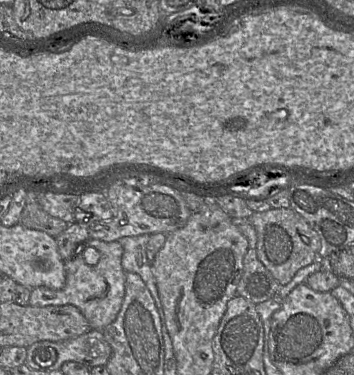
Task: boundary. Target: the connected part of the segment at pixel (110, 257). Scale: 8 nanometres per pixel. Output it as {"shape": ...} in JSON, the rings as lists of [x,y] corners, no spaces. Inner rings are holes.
{"shape":[[[89,238],[65,264],[66,283],[60,290],[44,286],[31,290],[31,306],[74,305],[88,320],[91,329],[103,330],[117,317],[125,295],[126,272],[122,267],[123,246],[119,241]]]}

